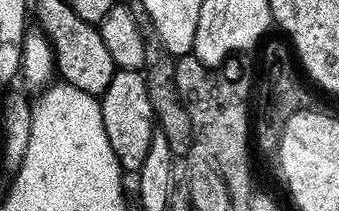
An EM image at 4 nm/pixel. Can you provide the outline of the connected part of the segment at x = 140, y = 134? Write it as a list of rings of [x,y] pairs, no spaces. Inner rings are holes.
[[[117,69],[106,92],[99,95],[102,123],[105,125],[106,140],[114,148],[114,156],[120,161],[121,171],[139,172],[150,151],[152,135],[157,133],[156,114],[152,111],[147,81],[140,70]]]

